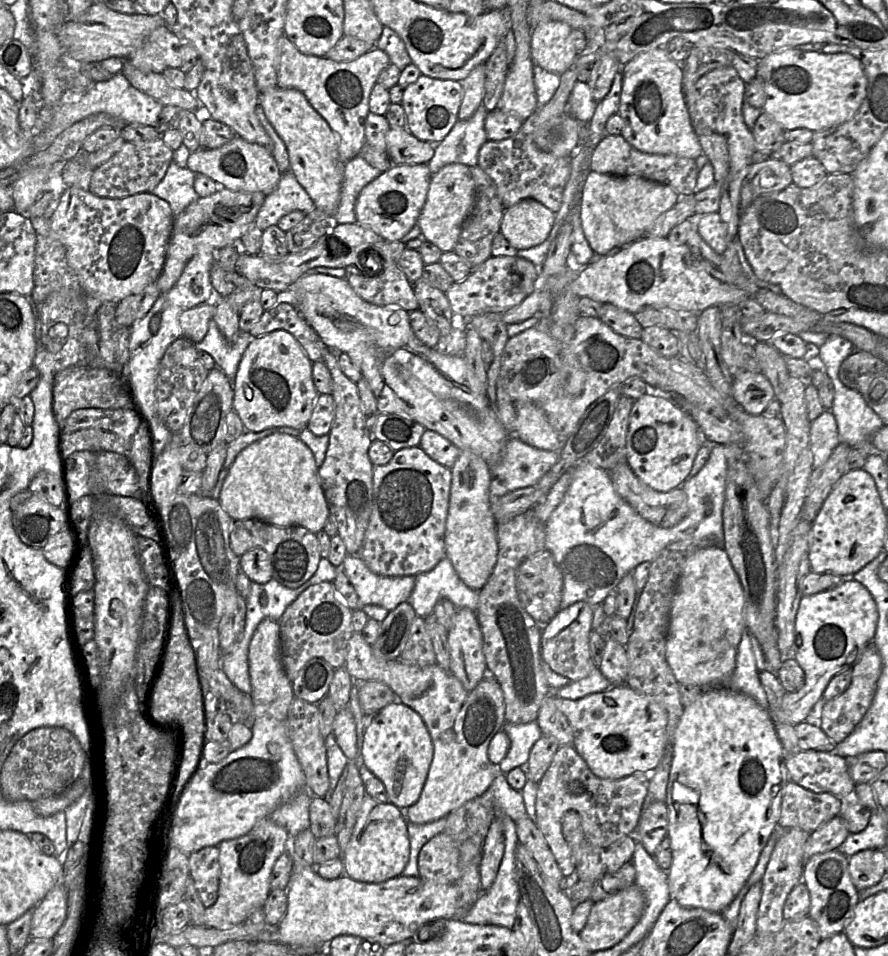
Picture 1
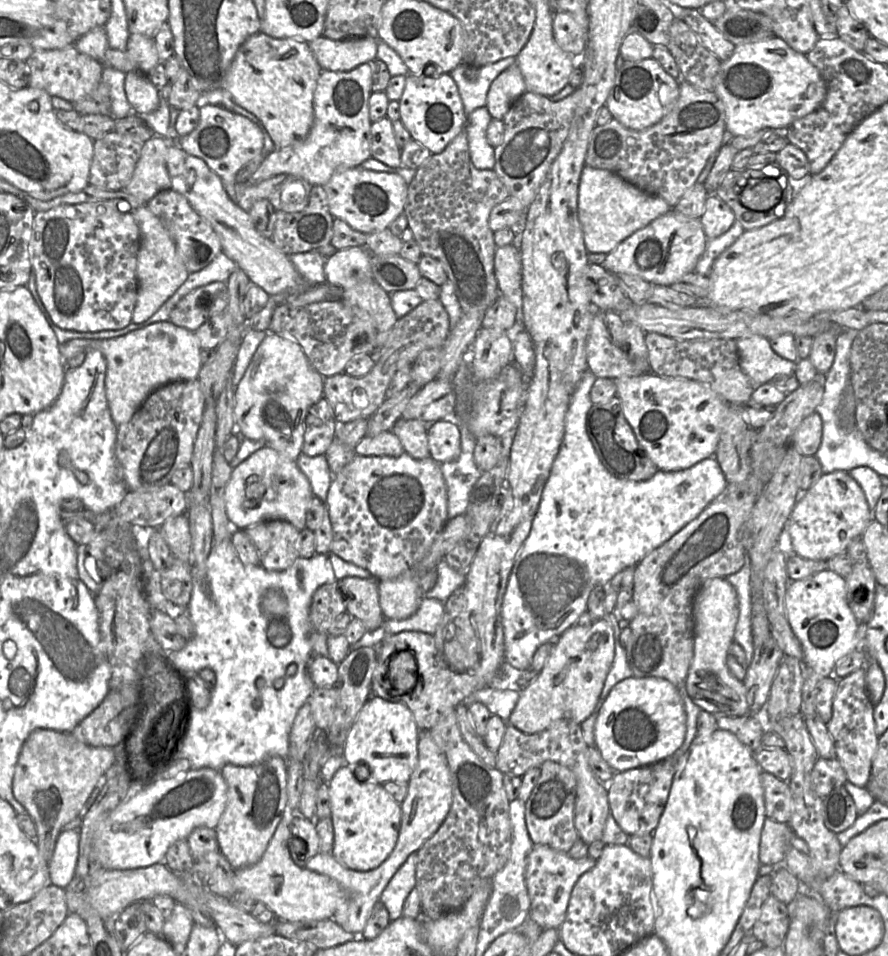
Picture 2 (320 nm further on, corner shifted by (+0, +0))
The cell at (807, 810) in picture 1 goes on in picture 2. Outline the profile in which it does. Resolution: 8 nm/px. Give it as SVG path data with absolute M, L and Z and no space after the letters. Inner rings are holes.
M760 772L764 790L765 813L768 818L787 823L792 812L792 796L787 782L768 772Z

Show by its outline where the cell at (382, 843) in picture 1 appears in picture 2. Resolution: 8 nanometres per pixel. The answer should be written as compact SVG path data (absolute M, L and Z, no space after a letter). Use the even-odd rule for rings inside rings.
M349 764L340 767L329 785L334 844L331 854L349 869L369 871L379 867L393 851L401 826L401 806L374 781L358 782Z

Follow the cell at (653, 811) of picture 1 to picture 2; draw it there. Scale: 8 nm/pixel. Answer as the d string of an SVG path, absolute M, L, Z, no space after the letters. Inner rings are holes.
M666 758L654 764L616 772L606 785L610 813L629 836L654 831L665 808L676 770L676 760Z

